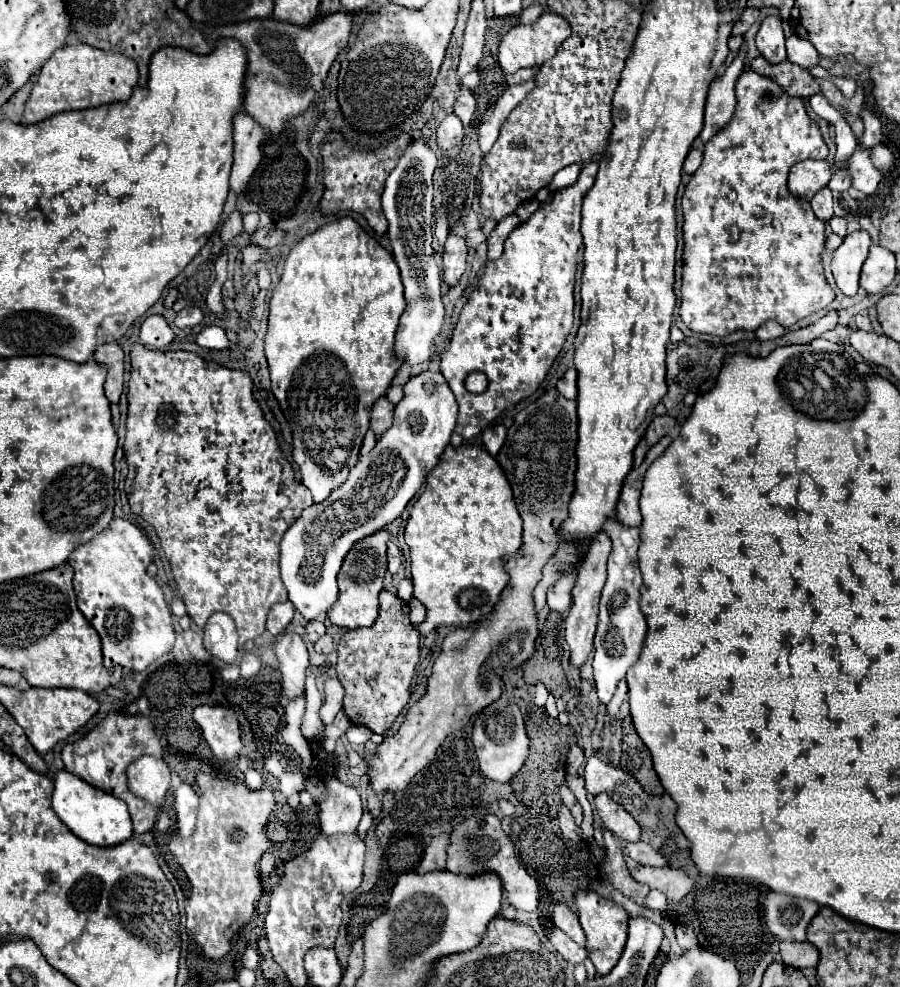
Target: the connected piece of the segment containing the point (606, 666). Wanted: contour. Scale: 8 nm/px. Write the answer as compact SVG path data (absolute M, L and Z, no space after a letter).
M608 520L602 528L612 540L612 552L608 556L608 580L602 590L600 598L600 612L598 612L598 630L594 638L594 680L596 692L602 704L612 700L612 694L620 680L626 678L628 668L632 668L640 656L642 642L646 636L646 618L638 606L638 588L642 586L636 550L640 544L640 530L634 526L622 526L618 520Z

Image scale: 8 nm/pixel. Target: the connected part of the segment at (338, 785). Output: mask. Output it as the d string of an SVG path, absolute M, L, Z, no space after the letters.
M331 775L326 779L328 796L320 804L318 826L326 836L332 834L356 834L362 816L362 802L356 788L346 786Z

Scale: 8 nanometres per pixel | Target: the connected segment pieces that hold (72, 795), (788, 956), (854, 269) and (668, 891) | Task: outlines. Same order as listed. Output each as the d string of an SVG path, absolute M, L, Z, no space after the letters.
M56 770L54 778L54 792L52 792L52 808L58 818L82 840L96 844L96 846L116 846L132 836L132 820L128 814L126 804L120 798L114 798L94 786L82 782L76 774L68 770Z
M784 940L784 942L780 942L780 956L782 956L784 964L790 964L798 970L814 968L818 964L818 950L810 942Z
M856 230L844 238L844 242L834 250L832 274L836 278L838 288L846 296L854 296L858 292L860 268L868 256L872 240L866 230Z
M640 866L638 870L632 872L632 876L648 884L650 888L656 888L668 896L672 902L680 902L694 886L694 882L688 878L688 874L680 868L664 866L664 868L652 868L652 866Z

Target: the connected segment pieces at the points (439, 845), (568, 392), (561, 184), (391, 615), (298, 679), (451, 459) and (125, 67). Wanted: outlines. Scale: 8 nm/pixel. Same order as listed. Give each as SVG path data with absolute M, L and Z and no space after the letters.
M434 836L430 844L424 850L424 858L420 860L418 872L428 872L428 870L444 870L446 868L446 850L450 844L450 836Z
M570 368L558 382L556 382L556 390L564 396L574 400L576 398L576 370Z
M570 164L570 166L566 166L566 168L562 168L560 172L556 172L556 176L552 178L552 182L550 182L550 190L554 192L554 190L558 190L558 188L566 188L566 186L570 186L570 184L574 184L576 180L578 180L578 174L580 174L580 164Z
M382 592L380 594L380 612L378 612L374 626L362 628L362 630L348 630L342 636L342 640L338 642L336 672L338 672L338 680L342 682L342 686L346 690L344 710L354 724L364 724L366 728L370 728L376 734L384 734L386 730L390 730L396 716L410 700L410 684L412 684L414 668L420 658L420 650L418 650L418 632L414 630L410 618L408 618L408 610L410 608L402 598L398 598L392 592Z
M284 632L276 636L272 650L279 662L282 676L282 694L286 688L286 700L305 693L306 666L309 666L309 654L301 636L294 632Z
M448 444L440 456L438 466L426 476L424 492L410 508L410 518L404 528L406 544L410 546L414 598L426 607L426 619L415 627L426 635L438 626L464 628L488 614L508 584L508 574L500 564L504 554L512 554L522 544L522 518L516 510L510 484L500 464L480 444L462 444L454 448Z
M66 44L58 48L42 66L38 80L26 100L24 120L26 124L36 124L58 112L84 110L116 100L128 100L136 80L138 70L132 58L126 58L124 54L110 54L86 44Z

